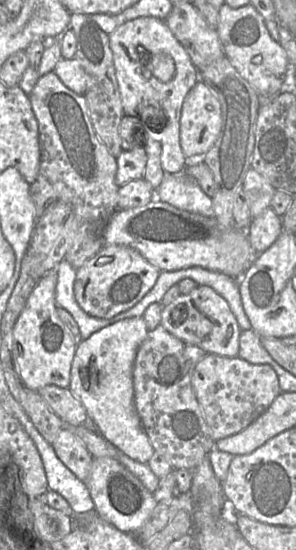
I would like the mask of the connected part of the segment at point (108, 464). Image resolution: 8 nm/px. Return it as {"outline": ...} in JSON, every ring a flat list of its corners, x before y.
{"outline":[[110,457,93,458,85,484,93,500,97,515,125,533,136,533,147,521,157,505,152,492,118,459]]}

